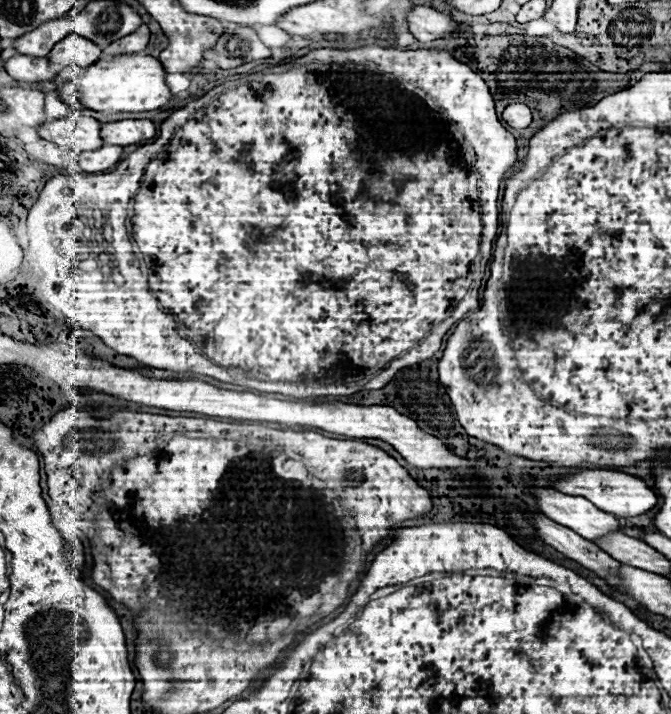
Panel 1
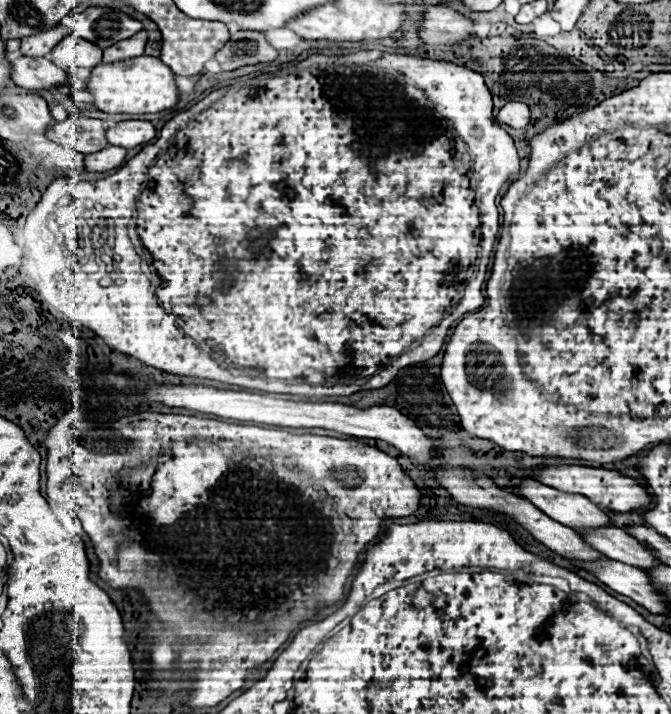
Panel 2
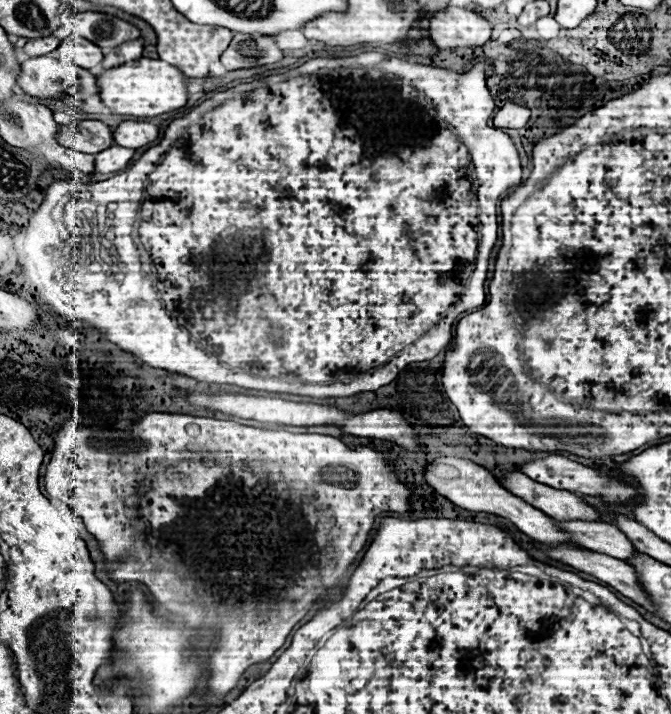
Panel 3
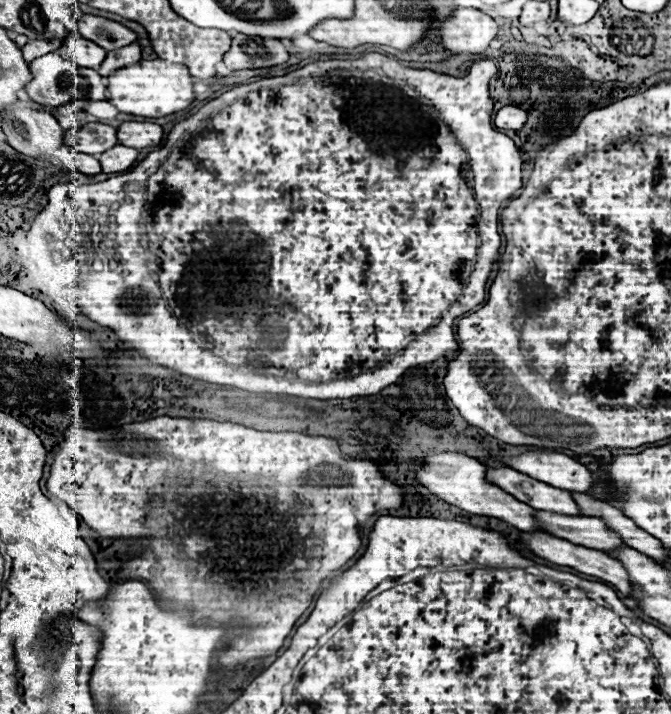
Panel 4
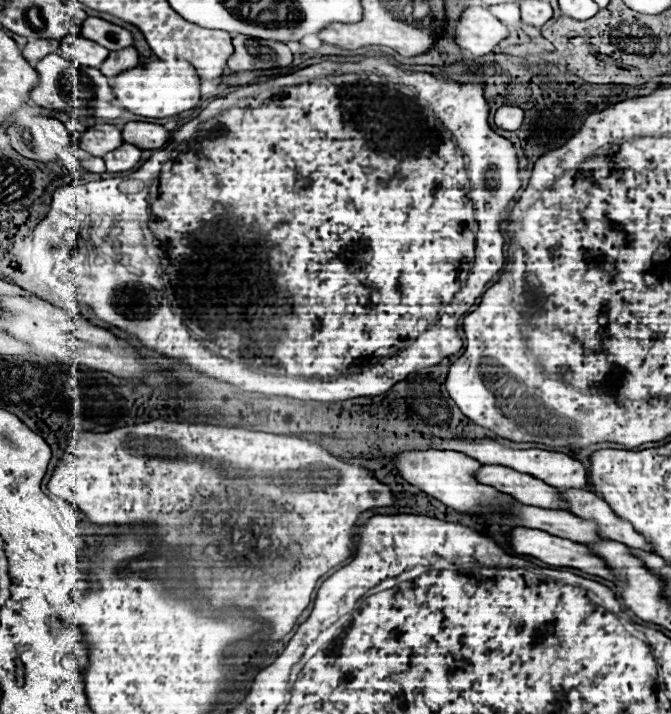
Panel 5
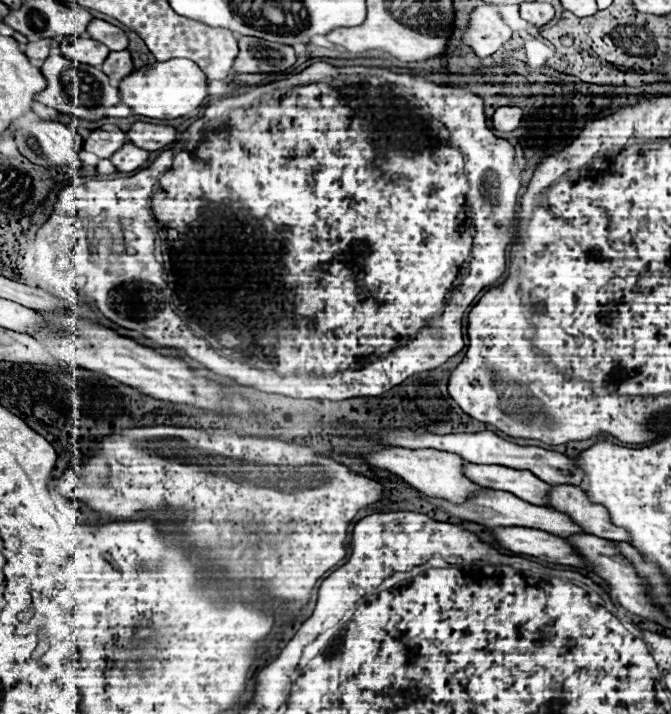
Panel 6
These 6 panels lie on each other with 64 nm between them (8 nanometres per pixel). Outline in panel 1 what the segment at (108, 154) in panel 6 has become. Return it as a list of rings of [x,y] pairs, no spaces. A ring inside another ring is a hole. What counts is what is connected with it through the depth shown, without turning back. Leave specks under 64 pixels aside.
[[[72,110],[68,118],[44,122],[44,126],[38,128],[38,134],[44,140],[50,140],[58,146],[66,148],[78,148],[82,152],[98,150],[104,146],[100,138],[102,124],[96,118],[82,116],[80,110]]]

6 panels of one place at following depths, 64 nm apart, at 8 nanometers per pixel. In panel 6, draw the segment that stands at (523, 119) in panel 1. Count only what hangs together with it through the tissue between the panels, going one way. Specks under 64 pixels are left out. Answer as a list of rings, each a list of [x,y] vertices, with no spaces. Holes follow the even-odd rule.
[[[500,106],[492,116],[492,128],[498,132],[512,132],[518,128],[522,110],[516,106]]]

